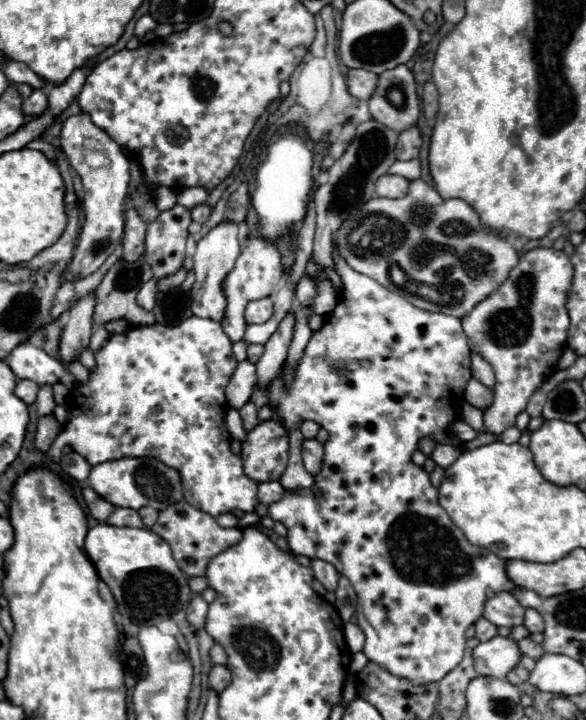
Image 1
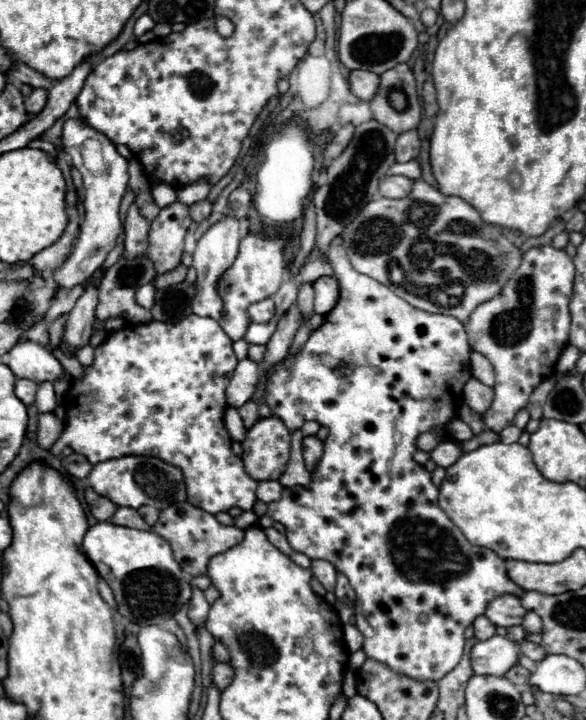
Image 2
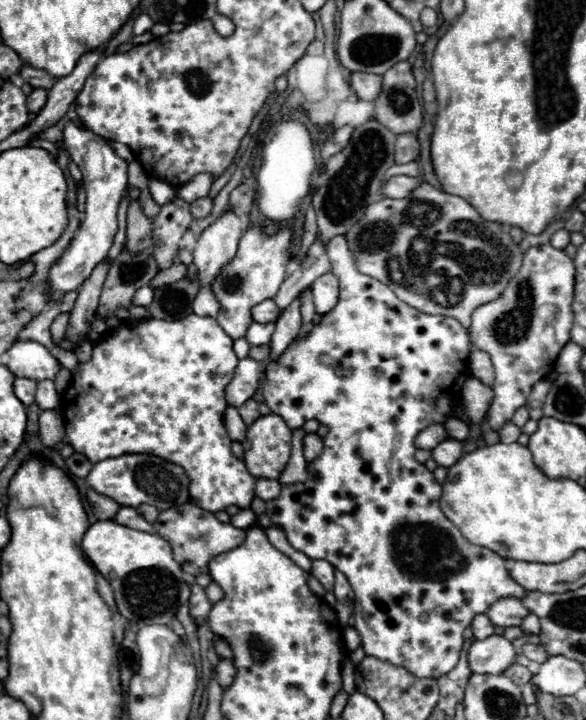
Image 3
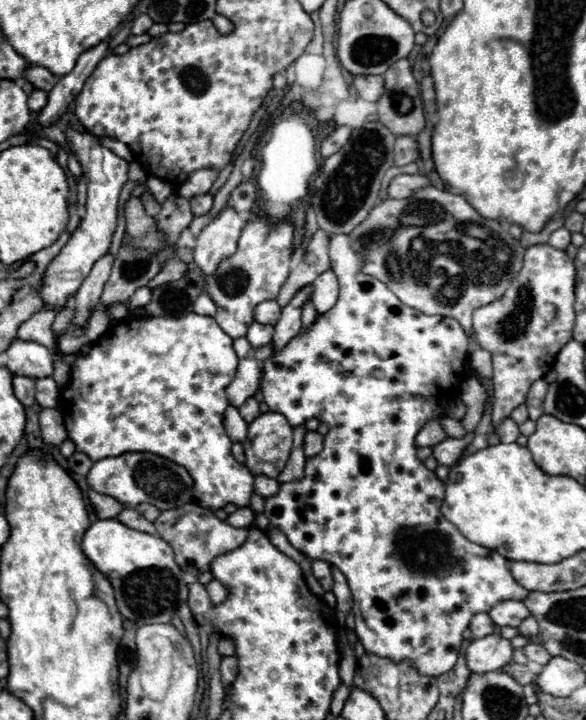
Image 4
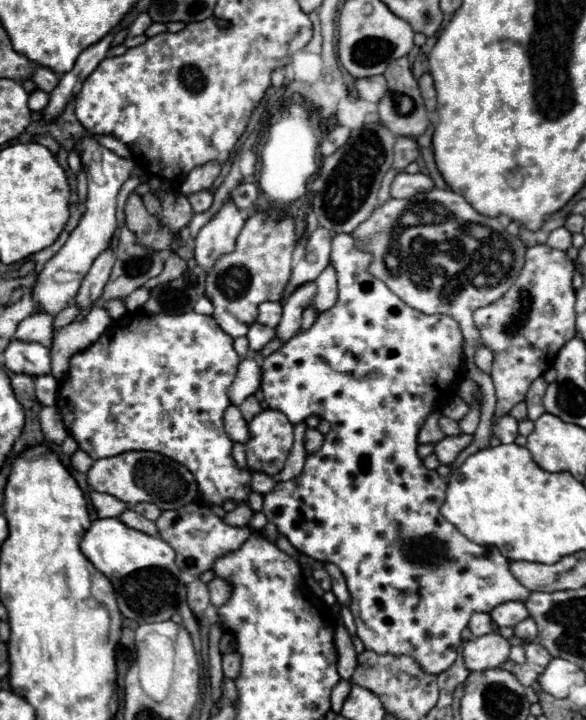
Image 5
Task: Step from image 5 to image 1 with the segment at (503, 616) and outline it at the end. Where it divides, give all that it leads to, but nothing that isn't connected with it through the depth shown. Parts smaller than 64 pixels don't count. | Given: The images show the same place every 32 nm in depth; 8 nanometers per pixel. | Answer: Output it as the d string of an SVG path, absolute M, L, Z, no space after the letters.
M500 592L486 602L484 618L488 618L496 626L514 628L524 622L524 608L510 592Z

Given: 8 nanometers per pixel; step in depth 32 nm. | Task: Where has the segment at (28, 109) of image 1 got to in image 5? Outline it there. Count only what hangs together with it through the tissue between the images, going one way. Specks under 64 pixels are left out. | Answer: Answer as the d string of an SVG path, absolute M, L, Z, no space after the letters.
M34 90L34 92L30 94L28 106L30 106L30 110L33 112L40 112L47 106L49 98L48 93L42 92L42 90Z

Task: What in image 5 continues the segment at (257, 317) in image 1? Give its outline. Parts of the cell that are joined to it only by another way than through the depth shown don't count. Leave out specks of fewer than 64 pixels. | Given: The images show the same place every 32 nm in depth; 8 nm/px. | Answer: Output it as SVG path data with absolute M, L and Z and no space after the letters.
M264 302L264 304L260 304L260 314L258 314L260 324L276 328L276 324L280 322L280 316L282 316L282 304L280 302Z

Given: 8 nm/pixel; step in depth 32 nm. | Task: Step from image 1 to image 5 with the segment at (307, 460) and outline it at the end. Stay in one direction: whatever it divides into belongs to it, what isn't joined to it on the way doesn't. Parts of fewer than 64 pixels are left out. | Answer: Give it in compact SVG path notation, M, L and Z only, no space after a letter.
M308 428L306 430L306 450L308 452L316 452L324 442L324 436L320 434L318 428Z

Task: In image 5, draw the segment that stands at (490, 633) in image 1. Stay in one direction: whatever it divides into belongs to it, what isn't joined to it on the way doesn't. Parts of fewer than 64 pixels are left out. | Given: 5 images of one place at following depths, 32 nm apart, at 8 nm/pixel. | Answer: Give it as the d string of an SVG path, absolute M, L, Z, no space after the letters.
M476 612L476 614L472 614L468 628L472 630L474 636L484 636L484 634L488 634L488 632L494 630L490 616L484 614L484 612Z

